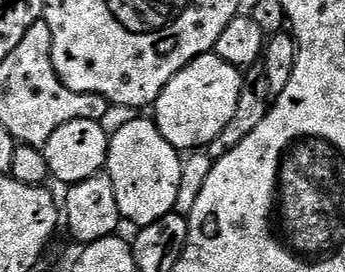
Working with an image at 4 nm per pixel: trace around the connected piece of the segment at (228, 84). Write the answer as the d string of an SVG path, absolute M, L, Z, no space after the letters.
M213 52L194 58L188 66L161 92L153 107L153 121L161 136L169 140L180 152L195 152L206 148L237 112L237 100L241 96L243 74L236 66L221 60Z

